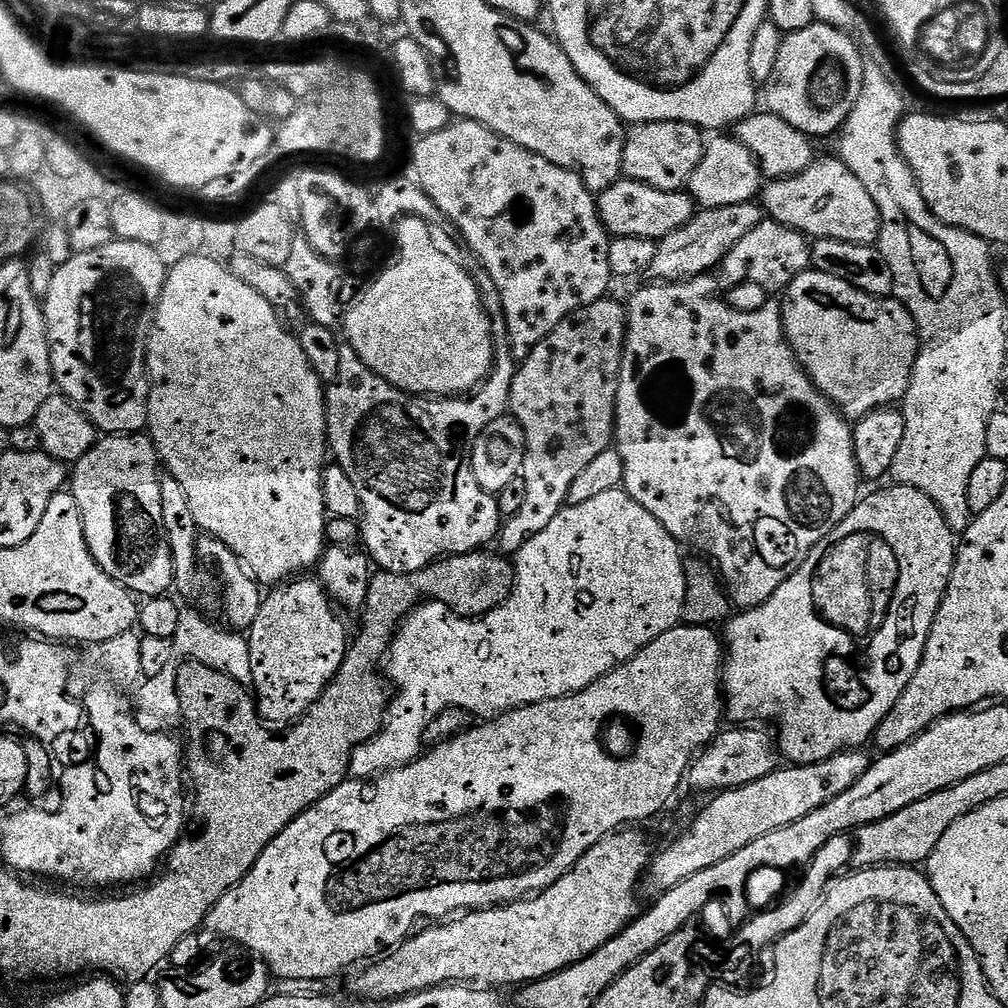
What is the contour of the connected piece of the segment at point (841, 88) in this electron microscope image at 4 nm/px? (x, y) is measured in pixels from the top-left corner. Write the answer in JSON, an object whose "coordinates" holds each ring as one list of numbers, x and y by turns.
{"coordinates":[[813,22,806,26,806,30,789,32,778,50,778,66,774,66,774,74,766,85,767,107,778,118,790,122,790,126,805,132,809,138,839,133,848,120,850,110,854,110,854,102,858,102,858,94,862,94,865,63,866,56,860,45,843,28]]}

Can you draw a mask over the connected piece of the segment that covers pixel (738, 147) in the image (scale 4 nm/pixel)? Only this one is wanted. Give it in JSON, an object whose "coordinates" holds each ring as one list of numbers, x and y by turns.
{"coordinates":[[716,134,704,146,702,160,690,174,686,191,701,209,738,206,755,201,762,192,762,173,756,159,732,134]]}

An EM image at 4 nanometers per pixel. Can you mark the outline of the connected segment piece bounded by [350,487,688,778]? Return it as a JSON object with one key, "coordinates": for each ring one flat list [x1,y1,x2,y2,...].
{"coordinates":[[618,487,606,490,606,494,590,498,590,502,565,506,556,515,554,522,550,522,550,526,542,530,542,534,534,534,534,538,530,538,530,542,526,542,526,546,522,546,519,552,515,553,516,583,512,585,507,600,500,607,485,611,479,618,461,618,447,604,439,602,424,602,413,608,404,617,396,635,392,637,392,646,388,649,386,657,386,676,391,683,392,680,396,683,396,697,394,695,391,697,386,709,384,726,379,734,373,740,359,744,354,750,351,775,356,778,376,778,397,766,412,763,421,755,420,739,423,738,424,731,431,726,432,719,447,708,465,708,466,711,480,716,476,718,495,718,504,715,505,712,511,712,514,708,524,708,527,704,557,700,569,696,571,692,581,692,598,677,606,675,618,665,634,658,647,644,654,642,654,638,677,627,685,615,688,577,685,561,683,559,680,561,680,551,682,551,681,545,664,529,662,522,658,522,658,518,654,518,650,510,638,506,638,502,634,502,634,498,630,498,630,494,624,491,623,487]]}

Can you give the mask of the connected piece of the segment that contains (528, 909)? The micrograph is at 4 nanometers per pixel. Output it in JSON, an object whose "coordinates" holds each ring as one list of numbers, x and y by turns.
{"coordinates":[[636,830,613,832,611,836,599,840,590,850,586,850,586,854,566,875,558,878,558,882,554,882,542,892,537,892,523,900,516,900,513,904,505,904,495,908,468,910,463,914,457,915,451,922,436,922,431,926,421,927,415,935,405,940,403,944,391,949,383,958,369,963,367,967,360,970,365,970,365,972,357,971,355,973,357,976,352,980,353,990,358,995,365,996,368,1000,387,1002,390,1000,399,1000,402,996,413,996,416,992,426,991,427,988,439,988,441,984,451,984,453,982,483,982,488,986,500,986,496,984,516,984,515,986,523,986,534,980,544,980,548,976,553,976,554,973,560,972,563,968,570,967,571,964,577,964,579,960,584,960,590,954,594,954,594,950,598,950,603,944,610,942,610,938,617,936,631,920,636,919,638,913,641,911,642,903,640,904,639,898,636,897,636,887,642,884,642,881,645,879,654,852,653,849,648,849,648,840,642,833,632,831]]}

